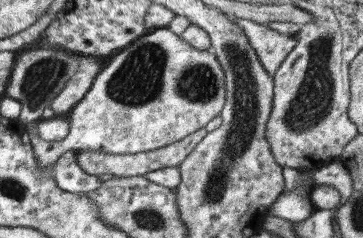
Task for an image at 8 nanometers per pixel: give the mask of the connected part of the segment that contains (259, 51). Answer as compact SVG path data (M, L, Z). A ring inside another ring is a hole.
M232 17L232 20L243 31L258 61L263 65L264 71L269 76L273 76L277 67L283 62L283 58L294 48L296 44L294 36L278 33L267 25L257 24L247 19Z

